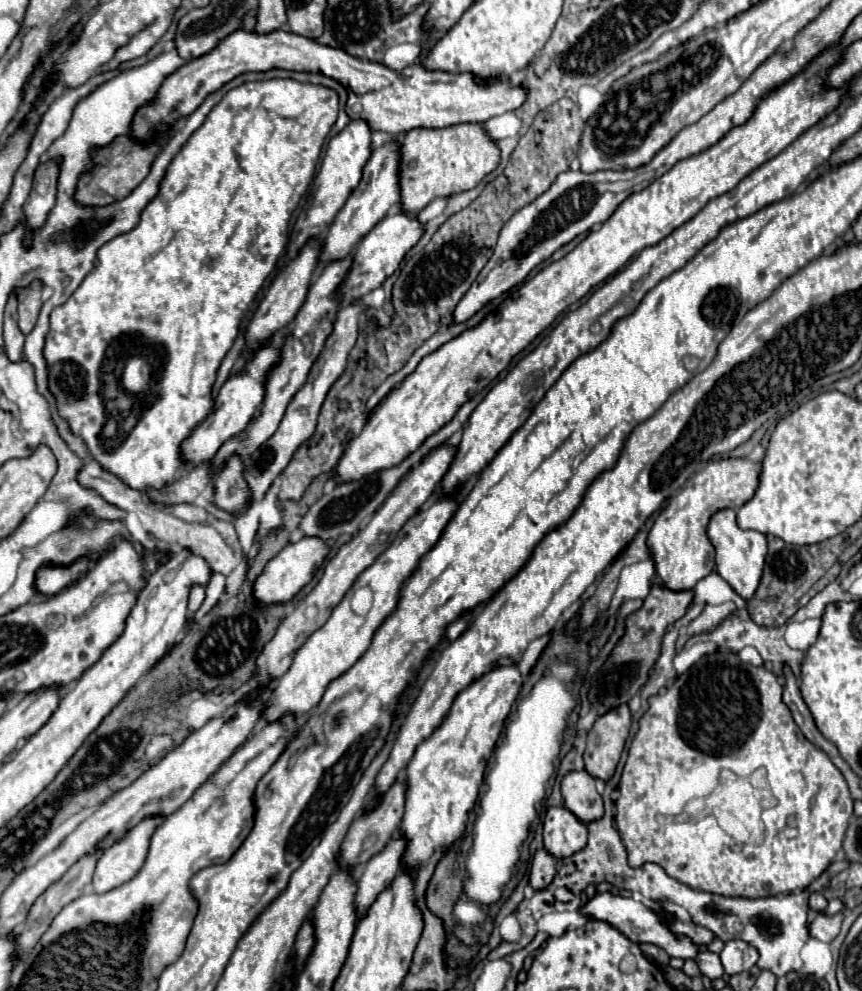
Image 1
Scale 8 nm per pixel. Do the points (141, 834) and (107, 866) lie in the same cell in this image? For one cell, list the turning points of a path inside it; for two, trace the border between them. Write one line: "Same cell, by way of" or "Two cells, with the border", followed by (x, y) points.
Same cell, by way of (124, 851)

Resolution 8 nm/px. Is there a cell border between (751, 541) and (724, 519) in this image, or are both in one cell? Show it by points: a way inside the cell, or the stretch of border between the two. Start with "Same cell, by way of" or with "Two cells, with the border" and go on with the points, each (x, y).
Same cell, by way of (753, 536), (742, 536)

